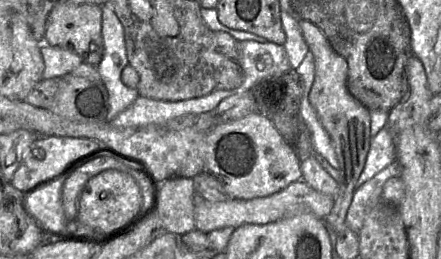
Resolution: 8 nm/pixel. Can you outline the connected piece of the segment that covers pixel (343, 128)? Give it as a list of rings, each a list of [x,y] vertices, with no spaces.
[[[305,19],[299,20],[298,23],[314,58],[315,78],[309,94],[309,101],[331,139],[343,174],[343,183],[335,197],[334,207],[324,220],[328,228],[338,234],[345,227],[347,210],[352,202],[370,147],[370,110],[349,93],[346,84],[347,62],[334,51],[324,33],[315,24]]]

